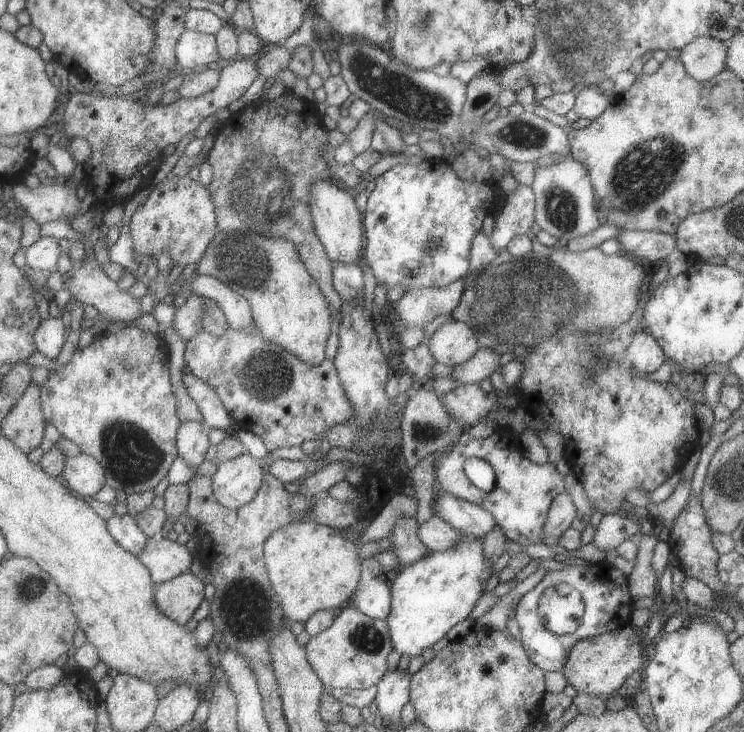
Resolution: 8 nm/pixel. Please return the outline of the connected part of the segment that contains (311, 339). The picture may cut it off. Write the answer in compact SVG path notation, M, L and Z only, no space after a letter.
M240 230L219 236L210 242L195 272L220 280L246 298L262 338L291 351L310 366L318 366L327 358L326 344L334 323L324 294L301 261L293 242Z

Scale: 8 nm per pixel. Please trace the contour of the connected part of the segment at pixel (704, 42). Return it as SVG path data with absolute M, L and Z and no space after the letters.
M698 37L681 48L679 59L684 63L686 72L697 81L707 81L727 68L727 42L712 37Z

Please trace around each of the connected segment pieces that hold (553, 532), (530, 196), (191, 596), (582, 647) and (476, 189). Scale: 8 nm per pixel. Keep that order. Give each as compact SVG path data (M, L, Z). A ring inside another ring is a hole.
M566 490L558 494L552 501L549 513L544 524L544 543L556 546L560 536L570 529L574 518L580 517L580 512L576 508L572 497Z
M518 184L506 199L499 217L494 220L490 244L499 255L507 248L512 238L522 234L530 234L535 220L535 194L530 186Z
M188 572L166 582L156 583L154 598L162 614L178 624L186 625L204 602L205 584Z
M630 624L607 633L579 640L568 652L566 664L562 674L567 684L574 686L578 693L606 698L616 692L625 692L624 684L636 670L643 670L646 666L646 653L636 634L636 628Z
M425 160L422 164L396 164L396 166L380 175L376 179L376 187L367 200L366 212L363 214L366 238L364 256L367 264L374 272L376 282L380 283L378 285L384 285L389 290L392 290L392 288L405 290L418 287L444 287L452 284L455 280L463 279L470 271L469 256L472 240L474 240L476 232L482 229L482 222L484 222L486 214L489 214L490 194L488 183L468 182L458 178L458 175L451 167L451 163L446 160L437 160L432 163Z

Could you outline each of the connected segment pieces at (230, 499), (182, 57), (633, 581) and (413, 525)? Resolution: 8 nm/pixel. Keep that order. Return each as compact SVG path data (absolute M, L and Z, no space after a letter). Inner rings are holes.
M246 452L217 465L216 473L211 478L215 499L222 506L234 510L252 502L264 480L258 461Z
M185 29L176 42L177 65L184 69L203 69L221 64L215 35Z
M636 533L633 541L637 543L637 558L635 567L629 575L629 591L633 596L633 600L640 598L648 598L648 596L656 596L658 591L658 573L652 568L652 559L654 556L654 547L659 541L658 533L652 536L644 536L644 534Z
M402 516L388 536L400 566L414 564L416 560L424 558L424 554L428 556L429 550L420 542L420 536L418 536L418 524L416 517L404 518Z

